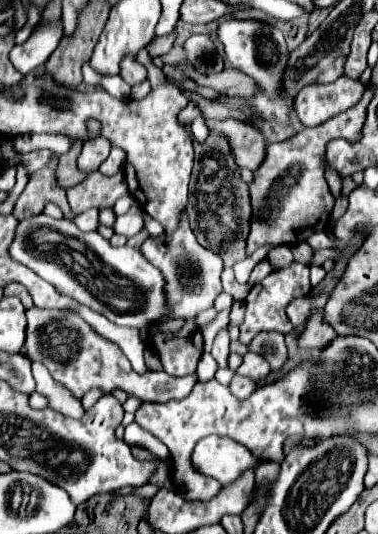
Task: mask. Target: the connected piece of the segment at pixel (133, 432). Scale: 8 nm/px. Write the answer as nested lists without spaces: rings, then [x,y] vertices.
[[[132,422],[132,424],[128,424],[124,428],[124,442],[128,446],[142,446],[142,448],[146,448],[154,458],[160,458],[160,460],[168,458],[166,446],[162,446],[160,440],[156,440],[150,432],[142,430],[136,422]]]

